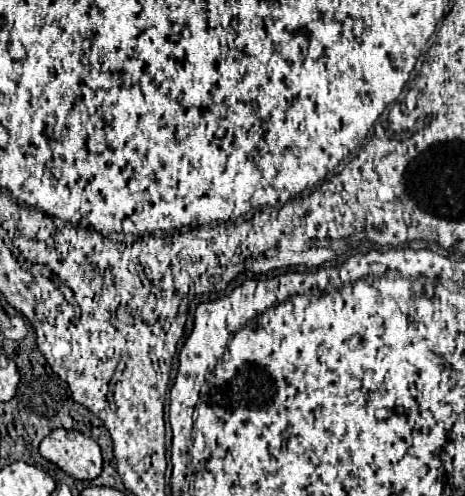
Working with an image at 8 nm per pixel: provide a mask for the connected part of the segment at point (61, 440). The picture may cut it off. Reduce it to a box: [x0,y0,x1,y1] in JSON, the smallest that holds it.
[39,430,101,480]

